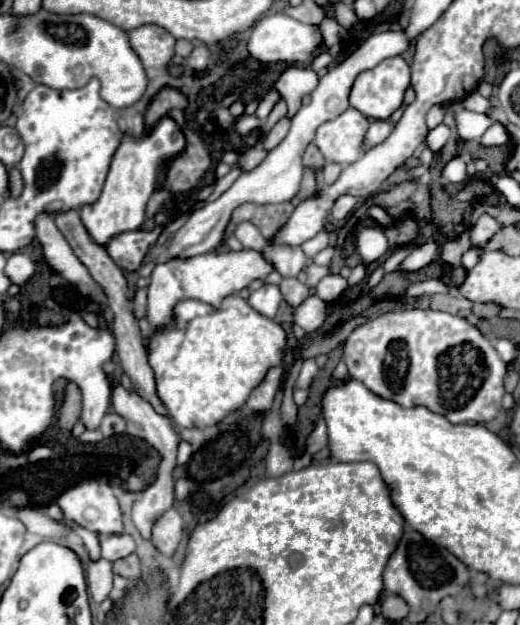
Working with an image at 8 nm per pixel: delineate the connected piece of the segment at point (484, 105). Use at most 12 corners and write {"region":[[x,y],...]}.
{"region":[[471,92],[463,106],[473,112],[489,112],[493,108],[491,98]]}

